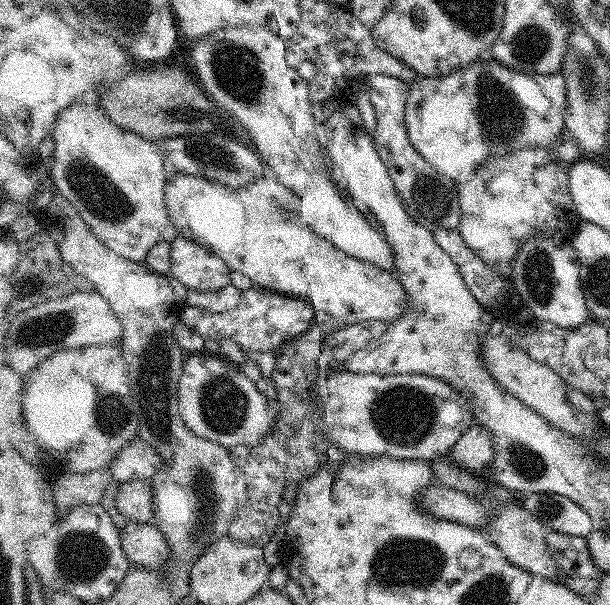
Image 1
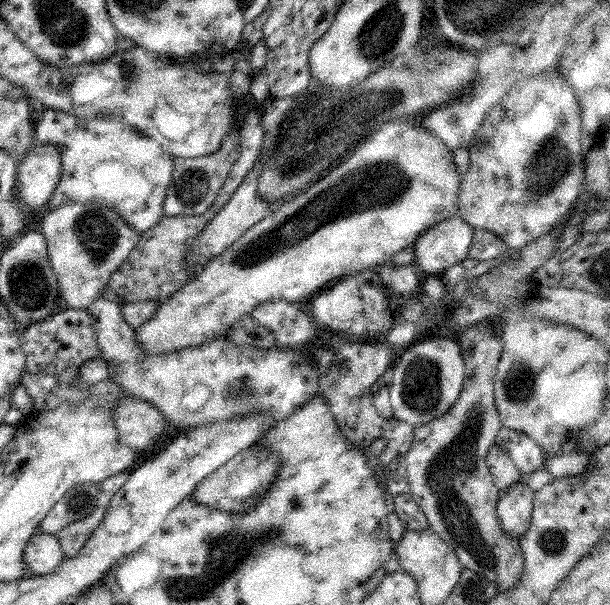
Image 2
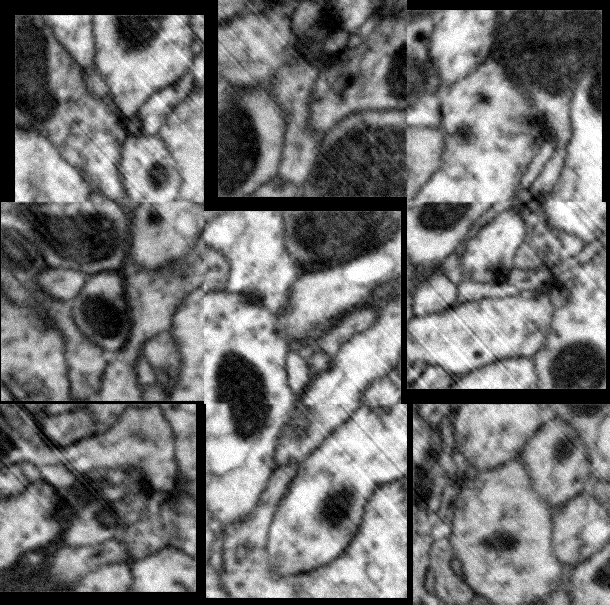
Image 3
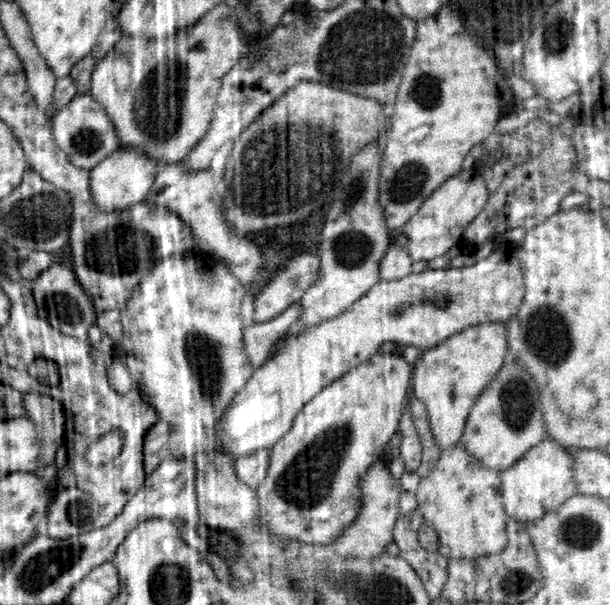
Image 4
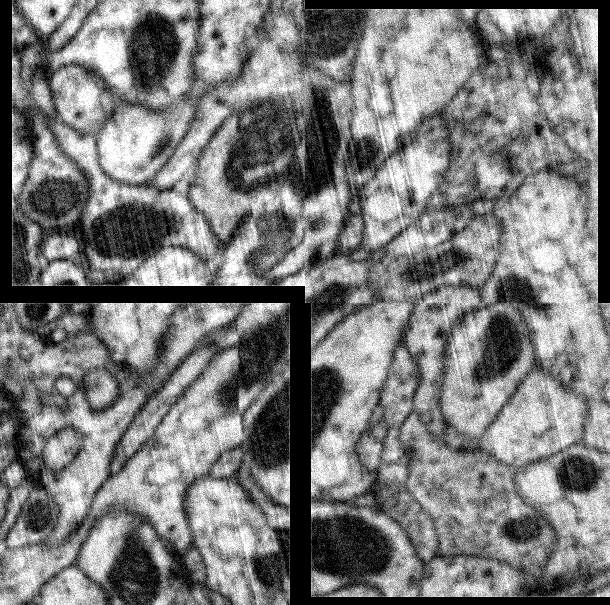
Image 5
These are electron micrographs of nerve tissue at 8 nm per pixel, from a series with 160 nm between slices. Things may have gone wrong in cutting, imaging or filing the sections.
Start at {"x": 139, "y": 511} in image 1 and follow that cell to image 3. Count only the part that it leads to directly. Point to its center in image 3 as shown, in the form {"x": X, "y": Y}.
{"x": 559, "y": 462}

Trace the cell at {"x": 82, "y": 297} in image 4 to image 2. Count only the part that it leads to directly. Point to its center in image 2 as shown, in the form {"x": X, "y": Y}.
{"x": 26, "y": 281}

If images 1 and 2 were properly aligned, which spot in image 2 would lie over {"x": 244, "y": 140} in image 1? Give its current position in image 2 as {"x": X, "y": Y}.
{"x": 368, "y": 119}

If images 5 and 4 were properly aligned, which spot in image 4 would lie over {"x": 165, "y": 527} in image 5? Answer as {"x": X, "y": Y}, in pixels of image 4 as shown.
{"x": 202, "y": 523}

